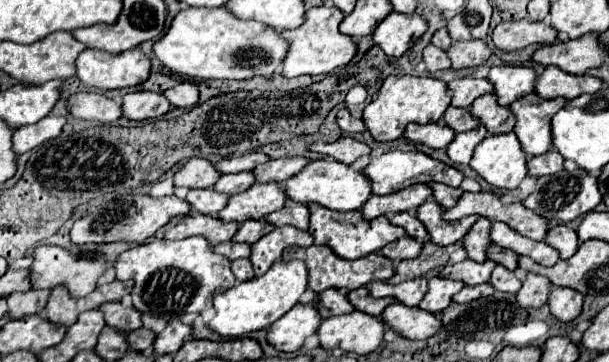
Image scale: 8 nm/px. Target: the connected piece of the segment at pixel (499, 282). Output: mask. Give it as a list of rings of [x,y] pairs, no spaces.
[[[500,265],[492,271],[490,283],[492,283],[498,291],[506,291],[506,293],[516,293],[516,291],[522,287],[522,283],[520,283],[518,277],[514,275],[514,271],[508,271],[506,267],[500,267]]]

